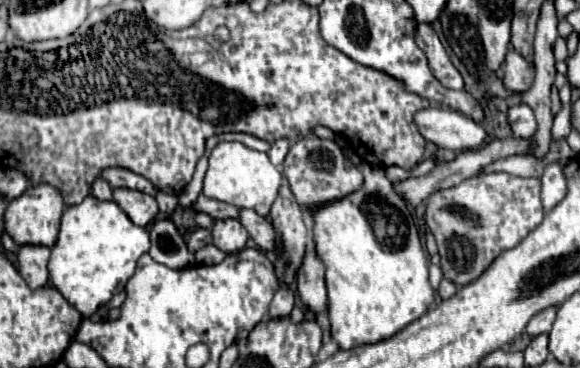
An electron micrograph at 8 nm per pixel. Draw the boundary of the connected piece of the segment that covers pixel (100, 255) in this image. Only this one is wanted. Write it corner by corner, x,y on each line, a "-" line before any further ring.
88,196
62,214
58,242
52,246
48,262
52,286
84,318
90,318
100,306
108,304
114,294
124,290
136,270
138,258
150,250
148,232
136,226
116,202
98,202

